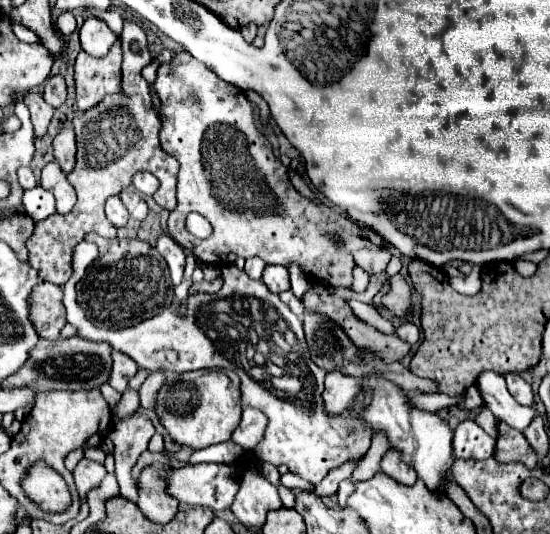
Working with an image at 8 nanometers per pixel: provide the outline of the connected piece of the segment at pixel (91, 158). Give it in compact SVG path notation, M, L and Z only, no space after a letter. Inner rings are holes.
M124 21L124 31L120 33L122 43L122 89L120 95L108 95L100 105L78 111L74 117L74 131L76 131L76 167L68 173L68 181L76 187L78 203L68 215L54 213L44 221L36 223L32 237L28 239L26 247L30 251L30 265L38 271L42 281L64 285L72 275L72 249L76 243L84 239L86 233L94 231L102 237L116 237L116 227L108 223L104 215L104 201L110 195L118 195L120 191L131 185L132 177L137 172L150 171L160 179L160 187L154 193L154 201L162 207L172 211L176 207L176 175L178 175L178 161L164 153L158 143L160 119L152 107L150 87L142 79L140 71L150 63L146 33L136 23ZM130 43L140 43L140 55L132 53Z

